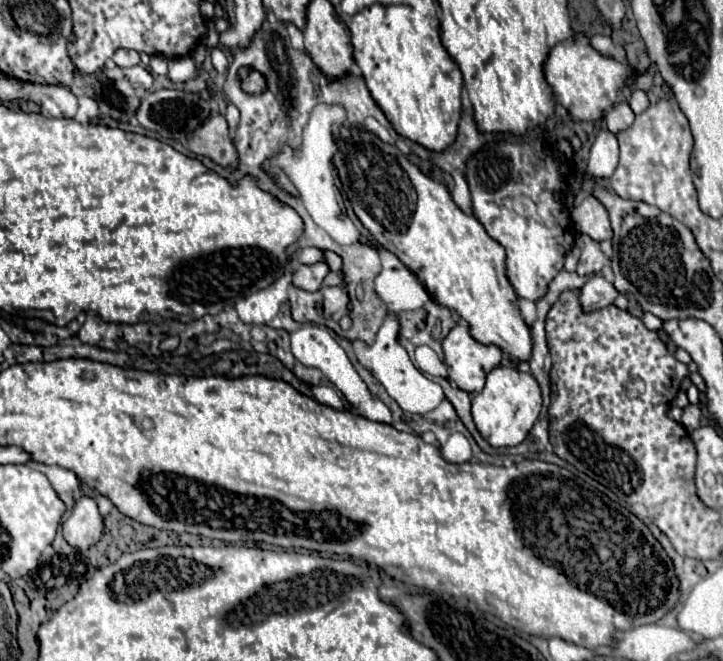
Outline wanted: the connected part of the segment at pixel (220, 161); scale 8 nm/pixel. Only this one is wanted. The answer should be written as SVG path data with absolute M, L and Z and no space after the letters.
M213 115L213 119L209 119L209 123L189 139L189 149L227 169L235 169L239 165L237 149L229 137L229 127L223 115Z

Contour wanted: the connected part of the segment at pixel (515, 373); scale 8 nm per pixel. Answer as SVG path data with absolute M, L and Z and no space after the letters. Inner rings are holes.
M495 367L487 375L481 393L471 401L471 415L477 431L491 447L515 447L523 443L541 411L541 389L537 381L517 367Z

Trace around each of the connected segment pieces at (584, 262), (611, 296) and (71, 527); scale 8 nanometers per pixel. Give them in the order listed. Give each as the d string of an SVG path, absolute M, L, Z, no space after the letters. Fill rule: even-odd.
M581 231L577 233L575 245L581 249L581 259L579 259L579 267L577 267L577 273L581 277L599 273L609 265L609 257L601 251L599 243L593 241L591 237L587 237L585 233L581 233Z
M591 277L579 289L579 303L585 313L593 313L593 311L599 311L599 309L611 305L617 295L619 295L617 289L605 277Z
M81 497L67 521L63 521L63 539L77 549L93 547L103 535L103 519L91 497Z

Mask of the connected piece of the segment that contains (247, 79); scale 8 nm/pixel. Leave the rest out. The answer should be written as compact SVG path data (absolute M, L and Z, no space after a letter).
M241 69L239 71L239 77L241 77L241 83L243 83L243 89L247 93L261 93L265 89L265 79L257 73L257 71L247 71L247 69Z

